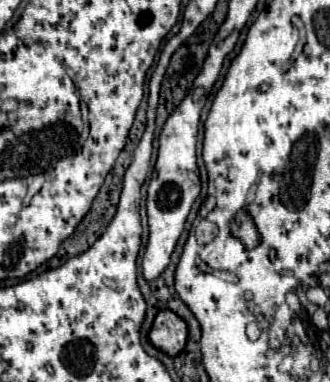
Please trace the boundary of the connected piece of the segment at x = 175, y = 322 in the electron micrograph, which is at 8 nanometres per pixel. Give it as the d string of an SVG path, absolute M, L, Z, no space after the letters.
M169 309L157 313L153 327L149 331L149 341L163 353L175 357L185 349L185 339L189 331L185 329L185 321Z

